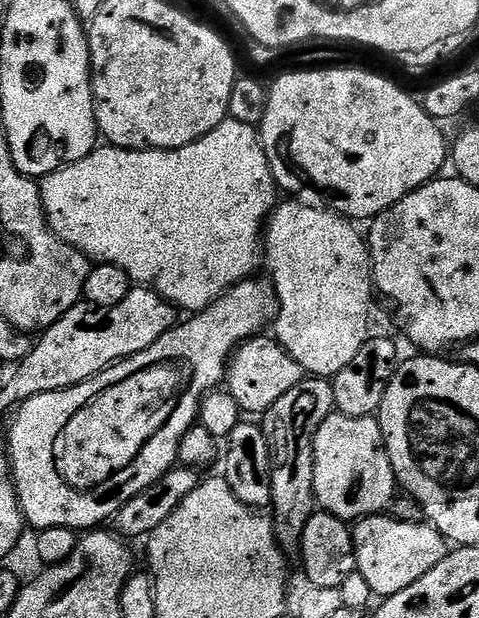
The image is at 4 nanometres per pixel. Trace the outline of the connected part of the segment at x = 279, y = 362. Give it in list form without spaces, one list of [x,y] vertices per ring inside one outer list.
[[[258,334],[250,340],[244,340],[233,353],[227,369],[227,390],[239,402],[242,413],[268,412],[287,390],[299,386],[299,382],[306,379],[307,373],[304,368],[291,358],[291,354],[272,335]]]

